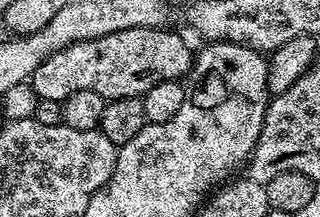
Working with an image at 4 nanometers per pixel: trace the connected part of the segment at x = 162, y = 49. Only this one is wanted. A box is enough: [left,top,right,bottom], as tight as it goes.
[30,26,194,104]

